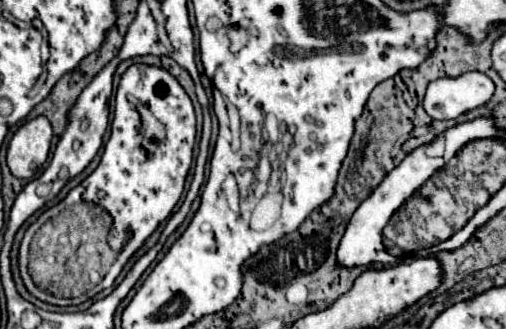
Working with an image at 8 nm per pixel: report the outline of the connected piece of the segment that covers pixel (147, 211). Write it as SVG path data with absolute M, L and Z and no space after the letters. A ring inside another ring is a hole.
M146 63L130 65L124 71L124 75L120 77L120 85L116 91L116 109L114 109L114 119L112 119L112 135L104 147L104 155L102 155L98 167L80 185L70 189L70 193L58 205L46 209L24 233L24 239L22 239L20 251L18 251L18 267L20 267L20 275L22 275L26 291L30 295L34 295L36 299L46 301L50 305L66 307L66 305L80 305L80 303L92 299L94 295L98 295L102 289L110 287L114 283L114 279L120 275L120 271L124 269L126 261L132 257L132 253L138 247L142 247L144 241L148 239L148 235L158 227L158 207L160 207L162 221L164 221L166 217L170 217L172 209L180 201L180 195L184 191L186 173L193 161L194 139L196 139L194 106L188 93L184 91L184 87L164 67L146 65ZM130 95L140 99L140 103L146 105L154 113L154 117L166 127L166 139L158 145L158 151L152 155L152 159L148 159L148 153L140 147L140 113L128 101ZM74 201L94 201L94 203L102 205L114 217L114 221L118 221L118 229L122 229L122 233L126 233L128 237L122 243L122 249L118 249L118 257L114 257L112 265L106 269L106 273L102 273L102 277L98 277L98 281L94 281L94 285L90 285L90 279L86 279L86 285L82 285L82 287L74 285L74 293L70 297L54 297L46 291L40 291L32 283L28 269L26 269L28 245L38 227L41 227L50 217L58 215L66 205L74 205Z

